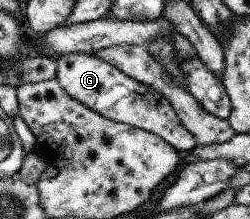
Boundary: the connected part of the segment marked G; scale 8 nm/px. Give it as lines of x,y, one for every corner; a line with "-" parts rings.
92,53
68,54
56,57
56,61
58,66
55,78
59,85
65,89
67,95
77,99
95,113
117,123
150,131
162,137
179,152
192,151
197,146
195,137
187,131
171,103
161,93
125,75
117,67
109,65
107,61
99,59

